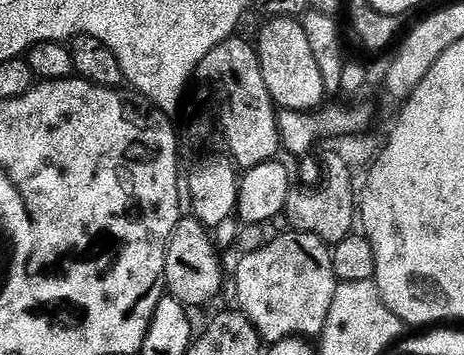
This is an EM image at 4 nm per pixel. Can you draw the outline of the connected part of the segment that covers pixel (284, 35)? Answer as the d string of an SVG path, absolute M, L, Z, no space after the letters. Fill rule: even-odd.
M291 16L272 17L264 21L259 30L257 59L262 89L271 93L271 98L284 110L311 112L319 108L325 99L323 78L314 62L305 32L300 23Z

